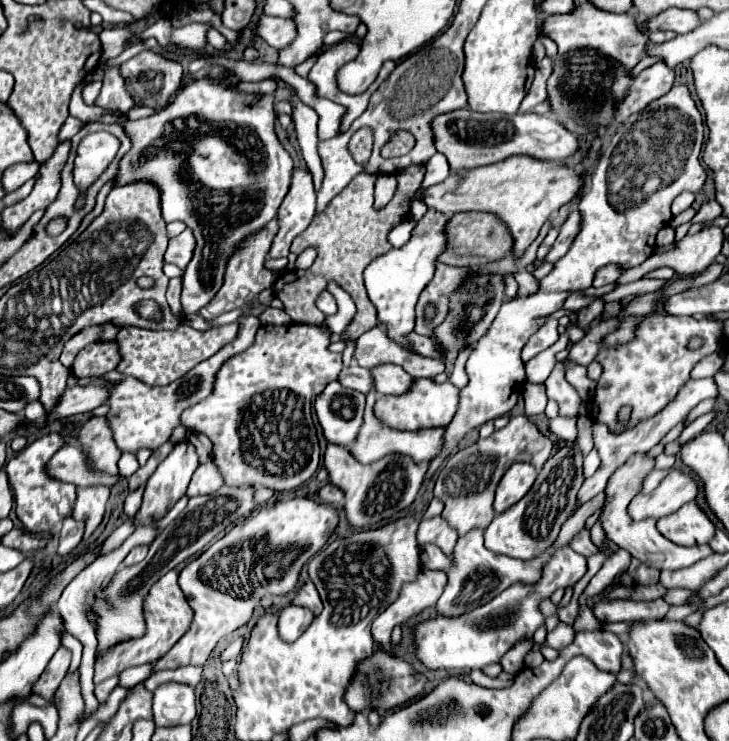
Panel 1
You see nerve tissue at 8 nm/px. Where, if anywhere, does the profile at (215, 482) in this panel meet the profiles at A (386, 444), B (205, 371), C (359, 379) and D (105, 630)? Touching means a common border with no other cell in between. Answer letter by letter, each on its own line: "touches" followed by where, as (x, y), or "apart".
A: apart
B: apart
C: apart
D: touches (205, 494)

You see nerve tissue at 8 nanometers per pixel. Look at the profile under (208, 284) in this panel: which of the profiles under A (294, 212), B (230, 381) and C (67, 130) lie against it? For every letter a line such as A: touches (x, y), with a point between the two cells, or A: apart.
A: touches (286, 193)
B: apart
C: touches (78, 118)

